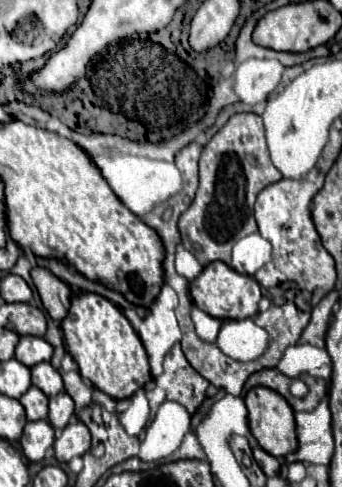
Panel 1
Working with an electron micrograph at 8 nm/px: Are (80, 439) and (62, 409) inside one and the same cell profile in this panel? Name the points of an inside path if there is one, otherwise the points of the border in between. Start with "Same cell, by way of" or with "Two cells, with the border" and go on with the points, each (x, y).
Two cells, with the border (58, 434), (75, 418)

